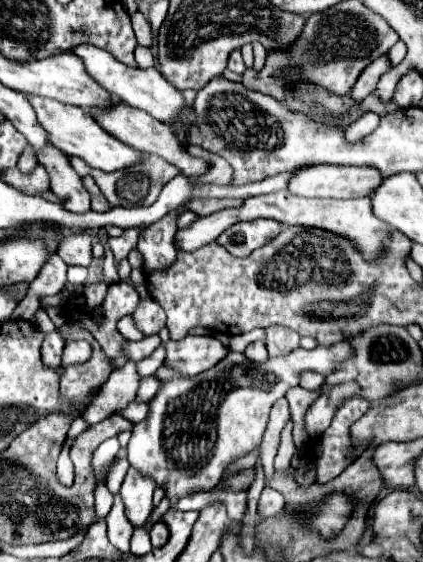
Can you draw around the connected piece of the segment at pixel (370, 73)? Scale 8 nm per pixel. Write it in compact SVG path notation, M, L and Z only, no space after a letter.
M383 55L383 59L377 59L377 61L373 61L369 67L365 67L365 71L359 75L357 83L355 83L353 89L351 89L351 97L353 97L353 99L363 99L363 97L367 97L369 93L373 93L373 91L375 91L375 85L377 85L377 79L379 79L387 69L389 69L389 63L387 63L385 55Z

